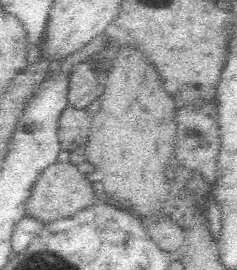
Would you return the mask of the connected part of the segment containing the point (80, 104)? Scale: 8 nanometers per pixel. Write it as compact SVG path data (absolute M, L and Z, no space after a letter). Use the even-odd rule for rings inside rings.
M87 64L76 65L70 77L68 105L73 109L84 110L101 94L102 81L87 67Z

